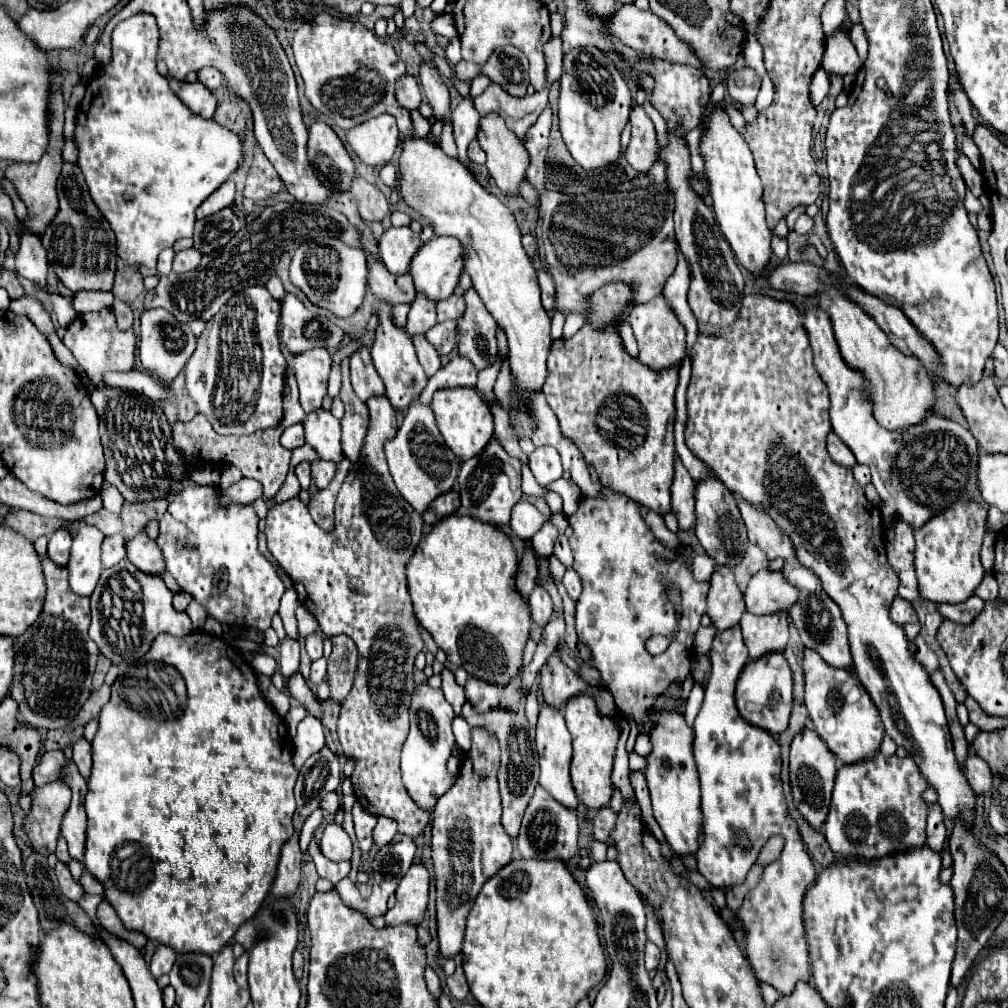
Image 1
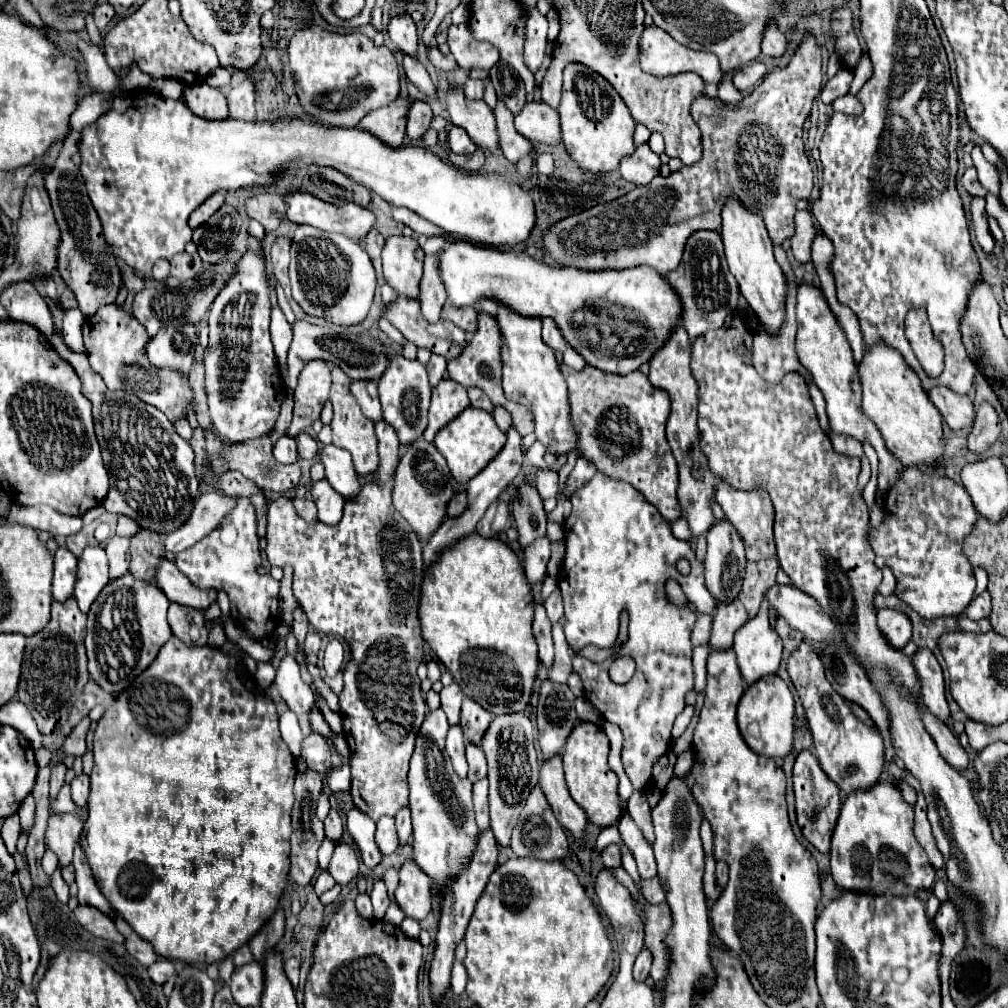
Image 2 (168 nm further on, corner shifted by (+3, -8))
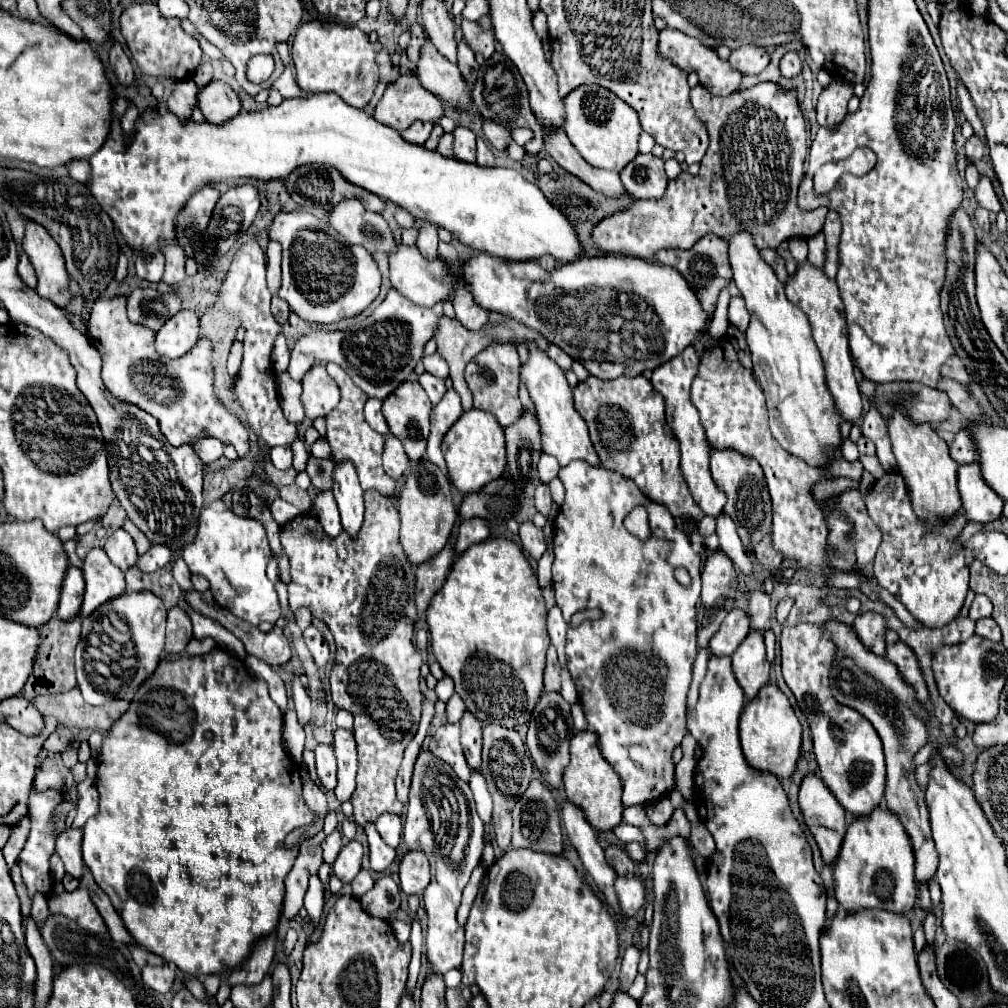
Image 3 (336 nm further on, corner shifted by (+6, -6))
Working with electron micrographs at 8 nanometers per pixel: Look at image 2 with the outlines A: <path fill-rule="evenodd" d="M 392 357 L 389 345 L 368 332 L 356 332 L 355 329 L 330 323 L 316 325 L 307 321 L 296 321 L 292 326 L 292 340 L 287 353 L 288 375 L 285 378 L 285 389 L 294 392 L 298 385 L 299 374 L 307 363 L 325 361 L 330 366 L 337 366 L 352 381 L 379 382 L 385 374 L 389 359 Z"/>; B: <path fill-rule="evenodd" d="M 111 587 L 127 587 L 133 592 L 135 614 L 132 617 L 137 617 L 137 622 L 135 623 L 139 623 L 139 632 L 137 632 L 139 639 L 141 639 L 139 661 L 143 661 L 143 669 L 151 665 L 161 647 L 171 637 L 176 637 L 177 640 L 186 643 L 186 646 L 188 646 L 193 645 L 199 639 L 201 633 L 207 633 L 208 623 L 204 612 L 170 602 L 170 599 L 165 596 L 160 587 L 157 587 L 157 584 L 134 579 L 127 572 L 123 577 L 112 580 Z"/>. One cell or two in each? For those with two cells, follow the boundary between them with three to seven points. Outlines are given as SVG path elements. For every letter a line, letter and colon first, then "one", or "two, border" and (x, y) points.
A: one
B: two, border (170, 602), (167, 607), (166, 616), (168, 626), (174, 635)

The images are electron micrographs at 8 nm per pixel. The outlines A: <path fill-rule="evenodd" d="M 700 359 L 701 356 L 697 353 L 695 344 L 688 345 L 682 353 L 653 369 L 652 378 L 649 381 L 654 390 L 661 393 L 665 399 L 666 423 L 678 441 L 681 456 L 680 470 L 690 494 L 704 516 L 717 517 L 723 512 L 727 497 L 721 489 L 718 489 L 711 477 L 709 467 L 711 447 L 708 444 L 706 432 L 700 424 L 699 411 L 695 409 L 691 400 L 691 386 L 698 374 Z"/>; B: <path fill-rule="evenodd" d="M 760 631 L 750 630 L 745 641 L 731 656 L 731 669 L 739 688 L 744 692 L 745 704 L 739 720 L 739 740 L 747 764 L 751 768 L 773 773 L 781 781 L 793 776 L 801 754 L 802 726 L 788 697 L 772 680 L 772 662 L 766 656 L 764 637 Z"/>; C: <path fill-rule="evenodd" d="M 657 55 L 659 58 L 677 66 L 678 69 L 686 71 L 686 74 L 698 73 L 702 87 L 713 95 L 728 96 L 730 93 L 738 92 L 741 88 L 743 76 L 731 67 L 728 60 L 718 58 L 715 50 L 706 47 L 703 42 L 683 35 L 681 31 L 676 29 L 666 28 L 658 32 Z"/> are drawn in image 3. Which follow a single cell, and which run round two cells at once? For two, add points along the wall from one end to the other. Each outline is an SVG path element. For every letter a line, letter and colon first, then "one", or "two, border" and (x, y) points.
A: one
B: two, border (772, 680), (767, 682), (755, 696), (746, 701)
C: one

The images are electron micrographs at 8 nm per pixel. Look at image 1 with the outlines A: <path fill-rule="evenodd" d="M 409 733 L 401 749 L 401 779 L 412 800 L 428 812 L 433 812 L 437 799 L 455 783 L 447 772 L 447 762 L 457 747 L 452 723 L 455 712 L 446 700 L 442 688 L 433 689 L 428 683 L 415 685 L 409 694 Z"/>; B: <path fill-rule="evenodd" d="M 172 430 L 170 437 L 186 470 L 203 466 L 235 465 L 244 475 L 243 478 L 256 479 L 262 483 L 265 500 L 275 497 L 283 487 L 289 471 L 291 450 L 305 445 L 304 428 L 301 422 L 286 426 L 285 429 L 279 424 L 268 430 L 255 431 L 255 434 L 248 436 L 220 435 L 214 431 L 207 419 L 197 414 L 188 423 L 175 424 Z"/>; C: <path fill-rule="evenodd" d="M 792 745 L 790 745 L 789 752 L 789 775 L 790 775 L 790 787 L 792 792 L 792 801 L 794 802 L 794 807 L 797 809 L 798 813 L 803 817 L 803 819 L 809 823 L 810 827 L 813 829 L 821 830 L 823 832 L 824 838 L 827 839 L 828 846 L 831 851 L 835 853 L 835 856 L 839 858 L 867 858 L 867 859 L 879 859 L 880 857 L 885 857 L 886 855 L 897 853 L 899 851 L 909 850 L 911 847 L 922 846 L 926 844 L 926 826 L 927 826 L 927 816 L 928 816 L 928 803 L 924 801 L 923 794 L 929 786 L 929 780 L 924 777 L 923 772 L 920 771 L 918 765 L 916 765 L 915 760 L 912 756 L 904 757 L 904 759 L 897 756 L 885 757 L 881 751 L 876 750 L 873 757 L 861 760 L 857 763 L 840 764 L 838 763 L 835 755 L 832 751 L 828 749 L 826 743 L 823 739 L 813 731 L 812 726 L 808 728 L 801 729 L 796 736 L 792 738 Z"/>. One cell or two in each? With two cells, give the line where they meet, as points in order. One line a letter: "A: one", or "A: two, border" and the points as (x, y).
A: one
B: two, border (284, 429), (279, 437), (279, 442), (290, 450)
C: two, border (838, 764), (827, 815), (821, 829)

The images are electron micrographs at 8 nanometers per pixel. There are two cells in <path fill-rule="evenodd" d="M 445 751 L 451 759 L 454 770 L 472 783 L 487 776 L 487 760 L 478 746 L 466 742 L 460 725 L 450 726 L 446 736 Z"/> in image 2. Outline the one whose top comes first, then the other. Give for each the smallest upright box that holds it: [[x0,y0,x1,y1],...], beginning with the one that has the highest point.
[[445,725,468,778],[466,742,487,783]]

